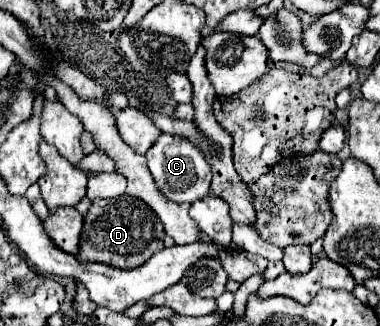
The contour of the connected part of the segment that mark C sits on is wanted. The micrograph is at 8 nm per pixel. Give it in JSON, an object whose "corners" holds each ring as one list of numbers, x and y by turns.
{"corners":[[162,133,158,141,148,149,146,161,148,161,148,169,154,177,158,191,162,191,166,199,176,201,176,203,194,203,196,199,204,199,212,195,210,163,198,151,198,147,192,145,188,139,176,139,172,135]]}

